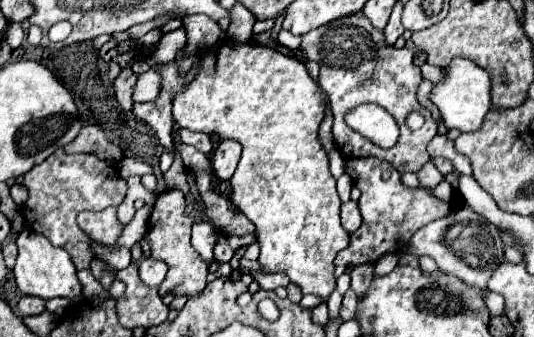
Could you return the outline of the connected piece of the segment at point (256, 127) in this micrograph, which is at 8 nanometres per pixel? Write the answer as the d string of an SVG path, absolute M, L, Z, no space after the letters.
M230 44L220 48L216 56L214 52L198 50L190 58L182 58L180 52L176 62L182 74L192 68L196 56L202 56L198 76L172 100L176 124L196 132L218 134L220 138L234 138L242 144L242 158L230 180L230 200L254 222L258 230L258 264L266 272L284 272L296 286L300 286L302 294L318 294L326 300L336 288L334 258L344 246L348 246L350 234L340 226L340 198L336 192L336 180L328 170L326 150L318 142L318 126L324 118L322 90L308 76L304 62L260 44Z

